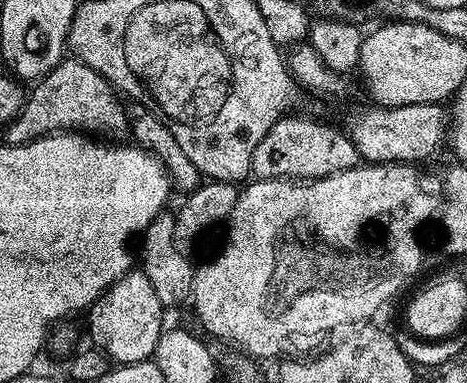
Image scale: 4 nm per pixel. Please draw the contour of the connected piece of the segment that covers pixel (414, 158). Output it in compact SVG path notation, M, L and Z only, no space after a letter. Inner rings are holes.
M411 103L407 107L368 108L351 110L343 122L343 128L362 162L418 163L435 156L441 145L443 149L448 132L448 114L442 104Z

